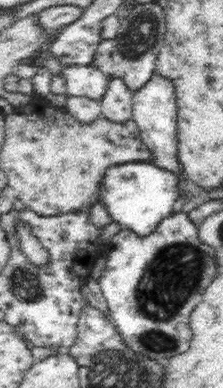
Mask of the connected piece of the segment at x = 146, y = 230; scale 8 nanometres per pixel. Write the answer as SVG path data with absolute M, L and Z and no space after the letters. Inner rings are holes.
M151 161L125 162L107 169L99 186L99 200L113 222L119 223L123 230L128 229L139 237L145 237L171 215L173 203L187 193L187 182L183 174L165 171Z

